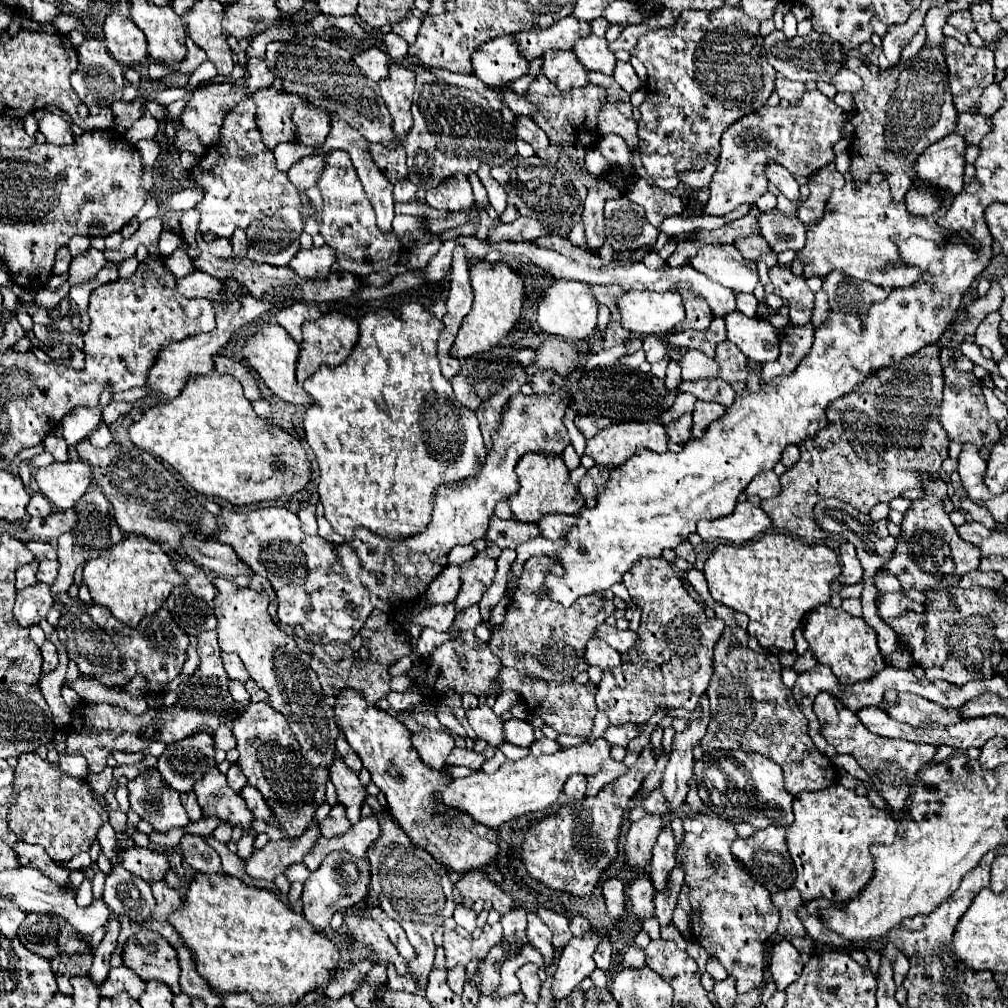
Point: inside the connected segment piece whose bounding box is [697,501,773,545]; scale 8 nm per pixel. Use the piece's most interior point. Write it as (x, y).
(746, 521)

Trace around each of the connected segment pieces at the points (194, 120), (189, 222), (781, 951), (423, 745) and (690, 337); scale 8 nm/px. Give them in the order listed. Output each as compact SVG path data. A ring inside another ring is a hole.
M209 83L199 87L181 115L181 127L195 131L207 147L217 145L221 123L235 103L237 93L233 83Z
M193 207L193 209L183 213L181 229L183 229L183 233L191 233L191 237L195 237L197 235L197 225L199 225L199 209Z
M783 939L771 949L771 975L779 991L785 991L793 981L801 975L801 955L791 945L791 941Z
M421 729L419 733L411 733L411 743L417 749L421 761L431 769L443 769L447 755L455 747L453 735L431 729Z
M715 317L711 321L711 327L705 331L683 331L683 333L671 333L669 343L673 349L697 349L705 355L713 357L717 343L727 339L725 321L721 317Z

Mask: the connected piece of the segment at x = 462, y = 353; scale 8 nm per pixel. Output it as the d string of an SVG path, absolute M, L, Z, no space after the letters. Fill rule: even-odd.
M479 261L471 267L471 285L473 285L473 309L463 319L463 325L451 347L451 357L467 359L483 351L491 351L501 337L505 337L519 319L523 303L523 281L509 269L505 263L487 263Z

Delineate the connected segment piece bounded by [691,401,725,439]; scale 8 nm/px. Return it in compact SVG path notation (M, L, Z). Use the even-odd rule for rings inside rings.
M697 401L695 403L695 411L693 411L693 429L691 435L695 439L699 439L703 435L703 431L707 429L707 425L715 419L719 419L725 413L725 407L719 403L707 403L707 401Z

